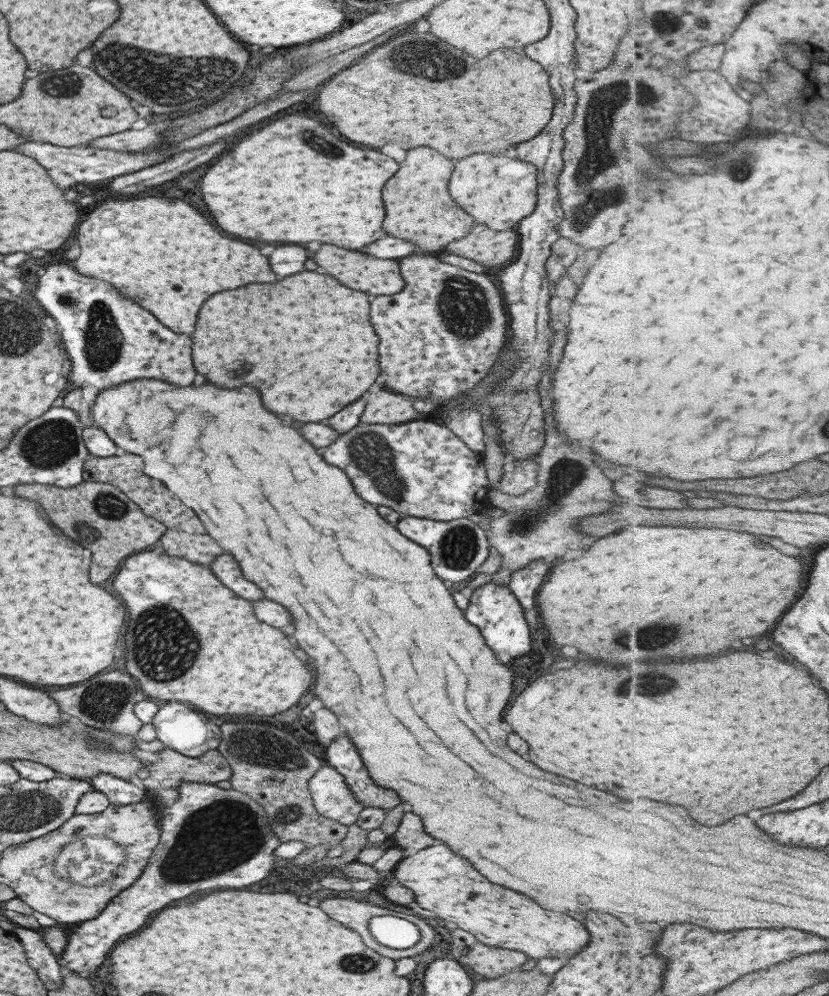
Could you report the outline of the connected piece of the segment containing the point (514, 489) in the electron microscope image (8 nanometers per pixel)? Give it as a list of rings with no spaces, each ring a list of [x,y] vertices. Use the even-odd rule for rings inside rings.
[[[535,457],[506,460],[502,465],[497,490],[509,496],[525,494],[535,486],[537,467]]]

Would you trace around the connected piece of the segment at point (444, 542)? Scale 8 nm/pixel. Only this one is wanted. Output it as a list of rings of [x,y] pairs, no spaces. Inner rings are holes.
[[[401,516],[394,527],[397,532],[401,532],[405,538],[422,546],[430,554],[433,572],[442,581],[453,583],[469,578],[487,558],[486,533],[473,517],[437,522],[425,518]]]

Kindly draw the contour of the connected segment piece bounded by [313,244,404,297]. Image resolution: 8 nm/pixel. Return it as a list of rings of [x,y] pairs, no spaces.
[[[321,244],[319,250],[313,254],[313,260],[319,268],[325,270],[325,274],[331,274],[341,284],[347,284],[347,286],[351,284],[353,286],[351,290],[365,292],[365,294],[369,294],[369,297],[395,294],[404,285],[396,259],[379,260],[379,258],[367,256],[367,254],[359,254],[359,252],[351,252],[351,250],[341,250],[337,246]]]

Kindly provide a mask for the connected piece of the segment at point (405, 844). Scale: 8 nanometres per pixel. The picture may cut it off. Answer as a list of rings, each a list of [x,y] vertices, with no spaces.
[[[412,812],[403,813],[393,836],[395,836],[395,846],[409,853],[437,844],[433,838],[423,834],[421,820]]]

